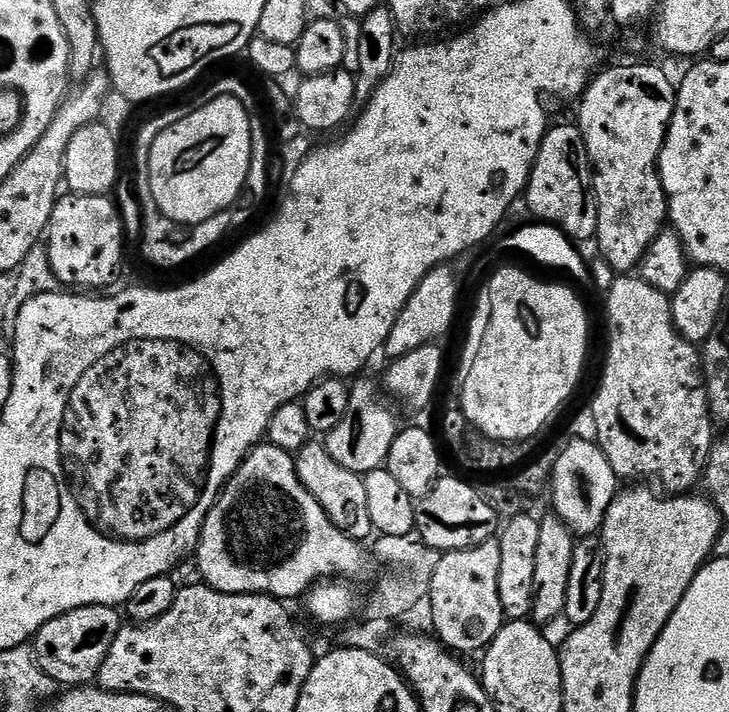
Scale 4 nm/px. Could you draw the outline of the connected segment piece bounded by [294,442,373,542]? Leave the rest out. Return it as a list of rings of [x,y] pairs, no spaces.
[[[310,442],[302,446],[302,450],[295,453],[294,459],[296,473],[302,486],[306,486],[310,494],[314,494],[318,506],[326,510],[330,522],[334,522],[334,526],[338,526],[338,530],[342,530],[350,538],[361,542],[367,541],[367,536],[371,537],[373,530],[370,522],[370,509],[366,503],[366,486],[363,475],[346,470],[346,466],[338,466],[338,462],[330,458],[330,454],[320,442]]]

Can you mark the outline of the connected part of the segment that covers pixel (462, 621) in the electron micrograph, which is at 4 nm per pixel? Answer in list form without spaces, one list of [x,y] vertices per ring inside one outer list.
[[[496,538],[473,548],[443,553],[426,600],[428,604],[432,603],[435,635],[453,653],[483,653],[498,630],[504,627],[506,617],[502,610],[502,598],[498,598],[498,569],[501,566],[502,550]]]

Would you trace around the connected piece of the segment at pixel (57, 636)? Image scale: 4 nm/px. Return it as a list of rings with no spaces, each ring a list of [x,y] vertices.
[[[91,604],[50,618],[30,641],[37,666],[59,686],[88,686],[99,677],[102,662],[122,627],[122,616],[111,604]]]

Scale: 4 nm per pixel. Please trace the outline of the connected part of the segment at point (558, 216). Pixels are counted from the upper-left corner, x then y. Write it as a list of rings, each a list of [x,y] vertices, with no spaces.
[[[575,123],[549,127],[536,155],[528,179],[526,201],[537,221],[559,228],[569,240],[591,241],[598,226],[596,191],[592,189],[592,163],[586,154],[586,142]]]

